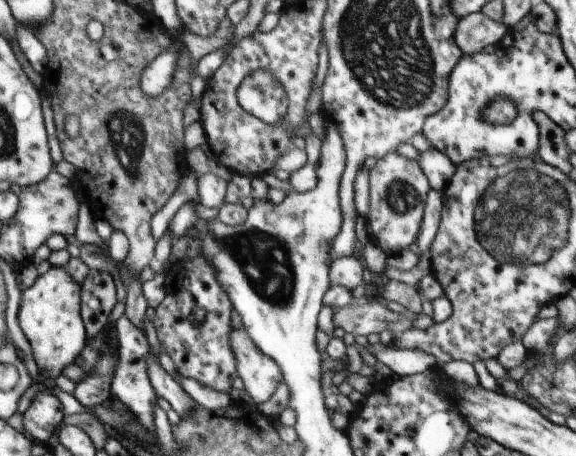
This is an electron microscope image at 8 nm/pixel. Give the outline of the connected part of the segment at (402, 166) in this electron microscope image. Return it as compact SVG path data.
M396 152L385 154L370 170L369 184L370 196L366 220L372 228L373 243L388 255L402 248L408 248L418 236L426 206L426 195L431 189L419 161Z

